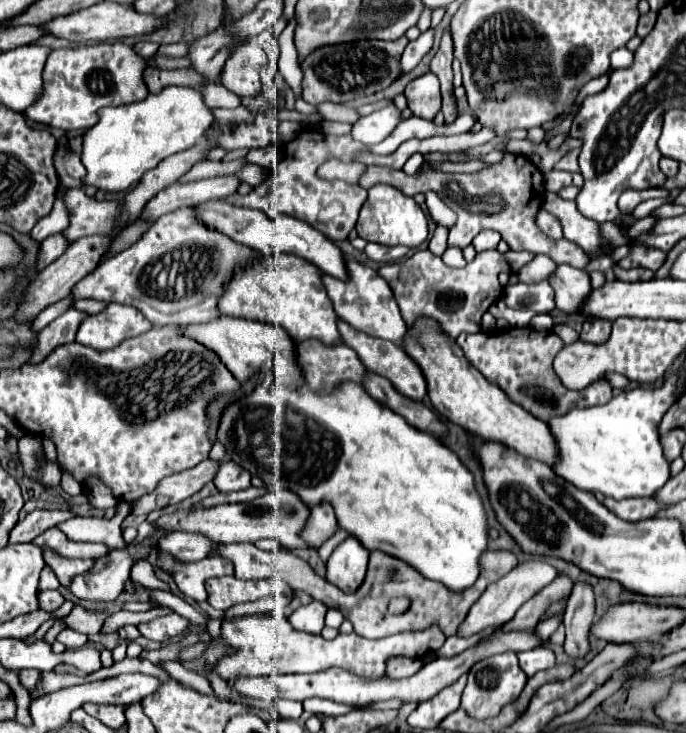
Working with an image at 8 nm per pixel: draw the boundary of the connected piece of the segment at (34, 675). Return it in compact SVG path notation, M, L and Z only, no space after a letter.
M21 669L21 671L17 671L17 675L19 675L21 685L31 693L33 687L39 685L39 675L41 675L41 671L39 671L39 669Z

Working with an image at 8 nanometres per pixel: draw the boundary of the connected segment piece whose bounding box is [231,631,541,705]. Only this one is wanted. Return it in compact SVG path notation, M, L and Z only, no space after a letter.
M513 631L513 633L503 633L487 643L469 647L461 655L449 657L449 659L435 659L425 663L415 675L407 679L391 679L387 675L381 675L379 679L361 679L353 671L331 667L329 671L319 671L311 675L267 675L267 677L247 677L247 679L235 679L231 681L233 689L239 691L245 697L253 699L263 699L263 701L275 701L275 699L295 699L295 701L305 701L309 697L321 697L321 699L331 699L347 705L369 705L377 701L387 701L387 699L401 699L403 703L421 703L437 695L443 687L449 683L455 683L463 673L471 669L481 659L487 659L495 653L505 653L505 651L527 651L541 645L537 639L535 631Z

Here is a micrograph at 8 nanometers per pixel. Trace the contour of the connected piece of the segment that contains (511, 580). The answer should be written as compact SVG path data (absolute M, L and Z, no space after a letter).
M525 561L519 563L515 569L511 569L507 575L503 575L503 579L487 585L485 593L479 597L479 601L469 609L465 621L459 625L457 637L471 637L481 633L483 629L489 627L499 627L505 625L507 621L511 621L517 613L517 609L527 603L533 595L537 595L543 587L547 587L553 579L557 577L557 569L545 561Z

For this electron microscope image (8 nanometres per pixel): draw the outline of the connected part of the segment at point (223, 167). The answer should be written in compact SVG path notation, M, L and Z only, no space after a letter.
M237 159L237 161L203 161L203 163L195 163L195 167L187 175L183 175L183 179L179 179L179 181L187 183L187 181L205 179L205 177L227 175L227 173L233 173L233 171L241 169L243 165L245 165L243 159Z

